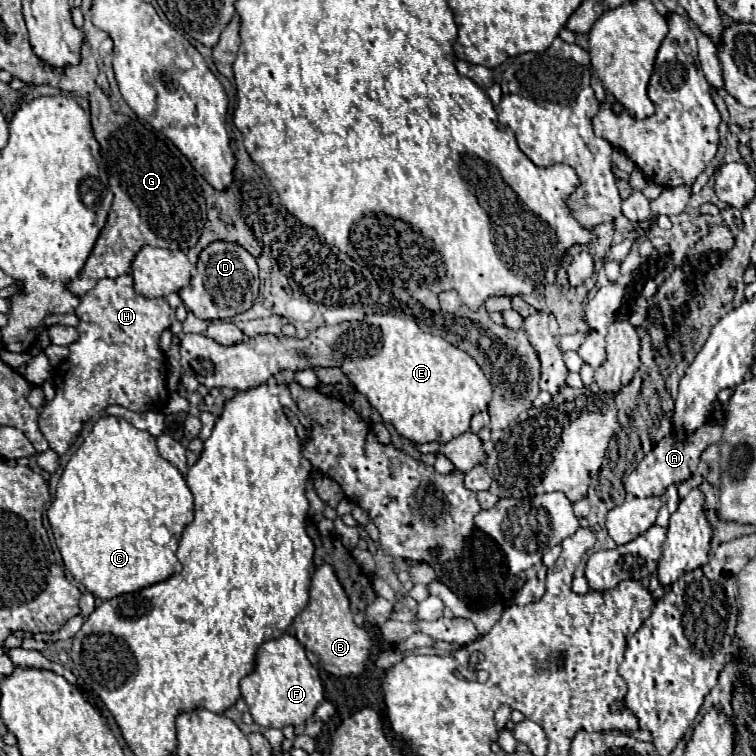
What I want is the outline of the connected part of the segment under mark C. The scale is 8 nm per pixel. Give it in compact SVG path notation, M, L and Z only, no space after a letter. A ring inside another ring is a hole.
M102 416L92 426L84 444L66 464L56 488L56 498L48 508L48 520L66 570L76 582L84 584L88 592L102 600L136 592L178 574L182 564L176 558L176 550L180 536L192 518L192 492L180 470L158 454L156 438L152 434L138 430L116 416Z

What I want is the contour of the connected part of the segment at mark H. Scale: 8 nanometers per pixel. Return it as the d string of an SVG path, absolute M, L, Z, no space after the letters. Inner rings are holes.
M122 274L114 280L110 278L98 280L96 286L88 290L84 298L80 298L76 316L80 318L78 340L68 346L70 356L58 368L54 368L56 396L54 400L44 404L38 418L40 432L46 436L50 448L60 456L78 438L82 424L90 420L94 414L102 412L106 406L120 404L134 412L144 412L148 408L154 408L154 412L162 412L170 396L166 388L166 376L168 376L166 358L164 352L158 348L158 338L162 330L166 330L174 320L174 310L170 308L166 298L140 296L132 286L132 278L128 274Z

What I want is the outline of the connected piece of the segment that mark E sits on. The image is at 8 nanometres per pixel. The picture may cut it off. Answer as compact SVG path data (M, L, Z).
M372 314L372 322L342 322L336 326L326 326L314 330L308 338L276 338L262 334L250 340L244 340L234 346L222 346L204 334L186 334L180 342L182 368L206 388L234 388L248 390L266 383L271 376L283 370L304 370L316 366L340 366L348 380L356 386L360 394L368 398L372 408L380 412L384 422L390 422L400 436L424 444L424 442L448 442L470 428L470 418L476 412L482 412L492 398L492 384L476 364L476 360L452 346L440 336L426 334L418 328L414 320L406 320L394 314Z

